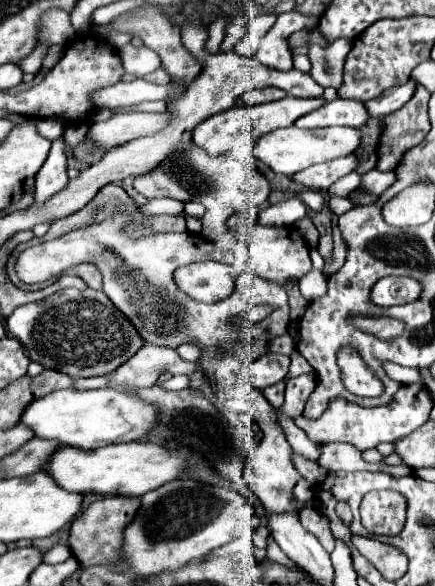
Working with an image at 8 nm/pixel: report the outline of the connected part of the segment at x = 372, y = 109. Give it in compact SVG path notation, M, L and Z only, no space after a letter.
M410 79L408 83L404 83L400 87L392 87L392 89L384 91L382 95L378 95L376 99L366 101L364 107L370 117L384 117L392 111L398 111L412 97L414 89L416 89L416 81Z

